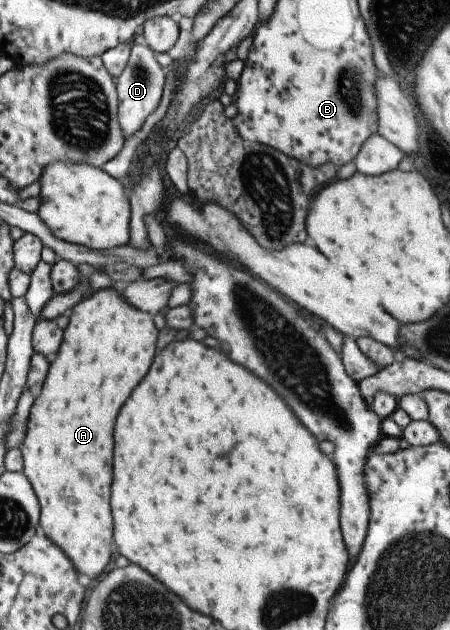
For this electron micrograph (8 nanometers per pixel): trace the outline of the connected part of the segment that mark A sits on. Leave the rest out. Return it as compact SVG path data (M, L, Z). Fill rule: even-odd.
M118 284L92 291L71 308L68 323L63 329L63 341L53 361L49 362L39 395L33 399L22 442L19 445L23 475L31 484L39 506L38 528L51 539L87 581L97 577L109 563L111 543L111 513L109 513L109 485L111 485L111 449L113 423L119 407L135 389L139 379L147 373L155 349L155 327L149 315L127 305L117 293Z

